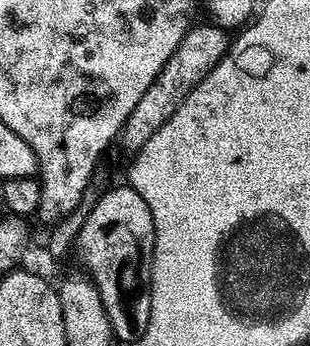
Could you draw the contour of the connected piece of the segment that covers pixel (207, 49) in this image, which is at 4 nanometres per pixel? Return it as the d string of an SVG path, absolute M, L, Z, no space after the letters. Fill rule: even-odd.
M213 23L198 24L191 24L184 39L180 39L180 47L176 47L176 51L168 55L168 63L164 63L160 75L156 75L152 87L144 91L140 103L136 103L132 115L128 115L128 119L122 124L120 141L123 141L129 151L142 149L144 143L148 143L148 139L152 139L152 135L156 135L156 131L164 127L168 119L172 119L176 107L184 103L186 96L217 67L220 59L224 59L224 55L229 51L232 37L227 30Z

